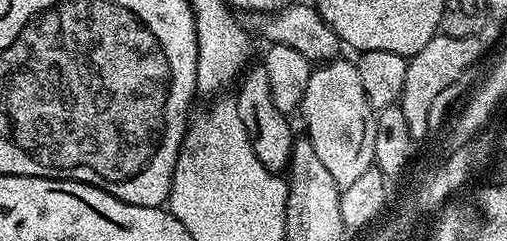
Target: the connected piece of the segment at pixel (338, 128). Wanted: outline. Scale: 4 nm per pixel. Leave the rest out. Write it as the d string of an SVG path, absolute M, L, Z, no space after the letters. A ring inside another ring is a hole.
M339 56L312 70L300 107L300 115L306 121L305 137L310 139L316 156L320 156L320 164L327 166L340 188L355 183L374 166L378 123L374 105L364 96L357 65L345 62L344 58Z

